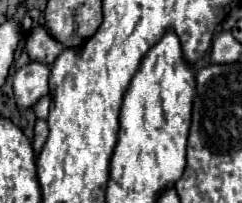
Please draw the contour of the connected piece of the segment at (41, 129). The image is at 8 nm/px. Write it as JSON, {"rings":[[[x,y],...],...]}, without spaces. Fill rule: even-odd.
{"rings":[[[37,120],[37,124],[35,124],[35,138],[33,138],[33,148],[35,148],[35,152],[39,154],[41,152],[41,148],[43,148],[43,144],[45,144],[45,140],[47,140],[47,134],[49,134],[49,126],[47,126],[47,122],[45,120]]]}

